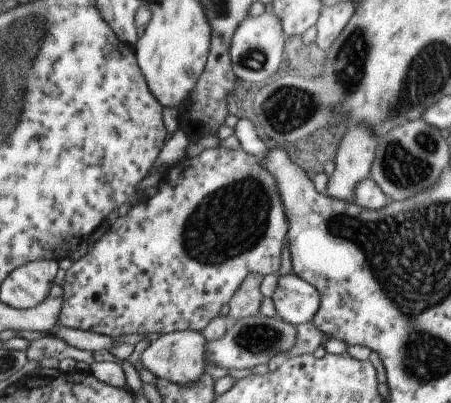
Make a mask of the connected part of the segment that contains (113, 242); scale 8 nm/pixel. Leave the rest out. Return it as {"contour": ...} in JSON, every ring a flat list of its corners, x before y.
{"contour":[[205,149,199,156,187,157,178,163,167,167,163,179,158,184,158,191,154,196,145,196,135,203,129,212,118,217,98,241,89,244,84,257,75,261,66,270,63,282,63,298,57,324,72,329,93,331,102,335,109,335,112,339,123,334,160,334,164,335,173,331,203,330,213,318,219,317,219,311,227,304,235,291,243,284,247,275,274,274,280,268,281,248,287,244,287,214,284,211,274,176,271,176,258,162,258,160,243,149]]}

